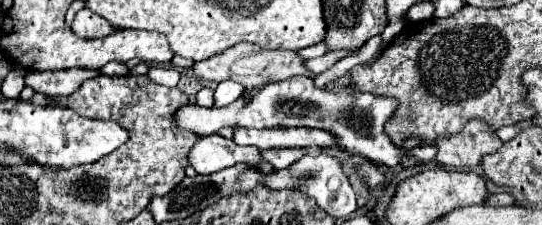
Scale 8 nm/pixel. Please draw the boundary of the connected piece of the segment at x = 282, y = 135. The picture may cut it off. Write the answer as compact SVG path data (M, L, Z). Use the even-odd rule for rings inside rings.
M233 127L233 141L239 145L255 145L259 149L269 147L333 147L337 145L331 131L311 129L311 127L291 127L291 129L247 129Z

